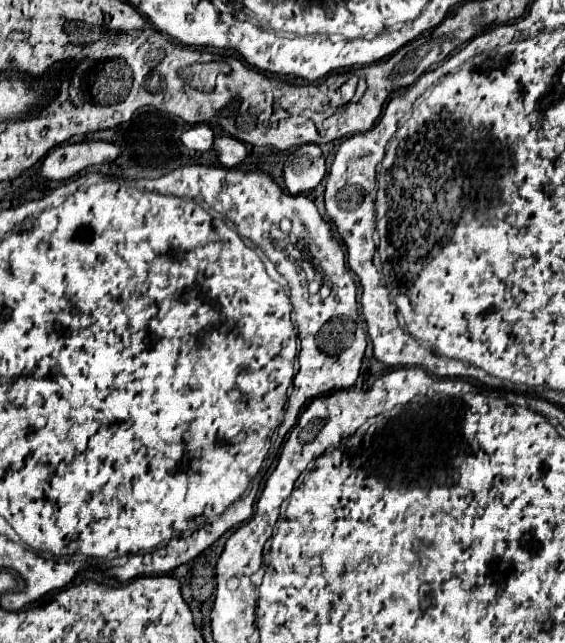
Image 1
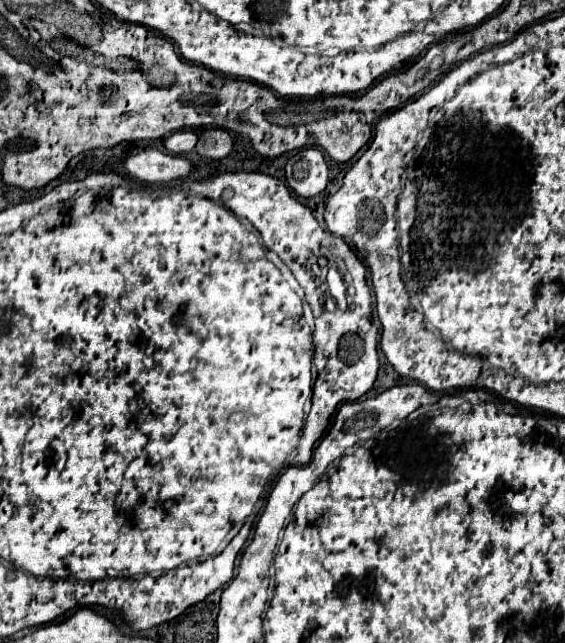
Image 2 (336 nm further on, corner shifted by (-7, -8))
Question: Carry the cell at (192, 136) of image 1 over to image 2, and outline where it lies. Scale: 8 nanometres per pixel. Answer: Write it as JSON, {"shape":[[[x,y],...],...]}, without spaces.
{"shape":[[[177,131],[163,141],[163,147],[171,155],[183,155],[183,153],[193,151],[195,143],[197,143],[197,135],[193,131]]]}

